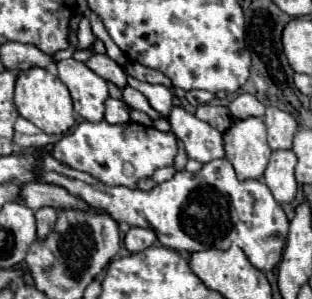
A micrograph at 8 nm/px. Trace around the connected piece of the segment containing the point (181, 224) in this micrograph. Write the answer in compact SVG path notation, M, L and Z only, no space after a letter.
M41 154L39 174L41 182L63 186L87 204L107 210L117 222L153 230L165 248L181 254L193 254L209 248L227 250L231 244L237 244L257 270L269 272L279 264L287 242L289 220L283 208L275 202L271 190L259 180L237 180L237 174L227 158L209 162L195 174L181 170L169 182L157 184L149 192L129 190L125 186L109 188L93 176L61 164L51 154Z

